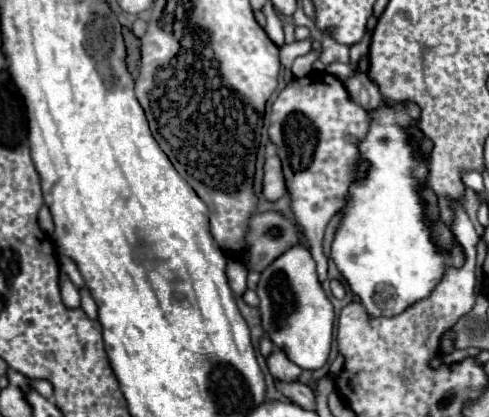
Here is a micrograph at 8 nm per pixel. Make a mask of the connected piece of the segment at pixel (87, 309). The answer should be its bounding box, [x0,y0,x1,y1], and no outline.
[78,287,98,319]

